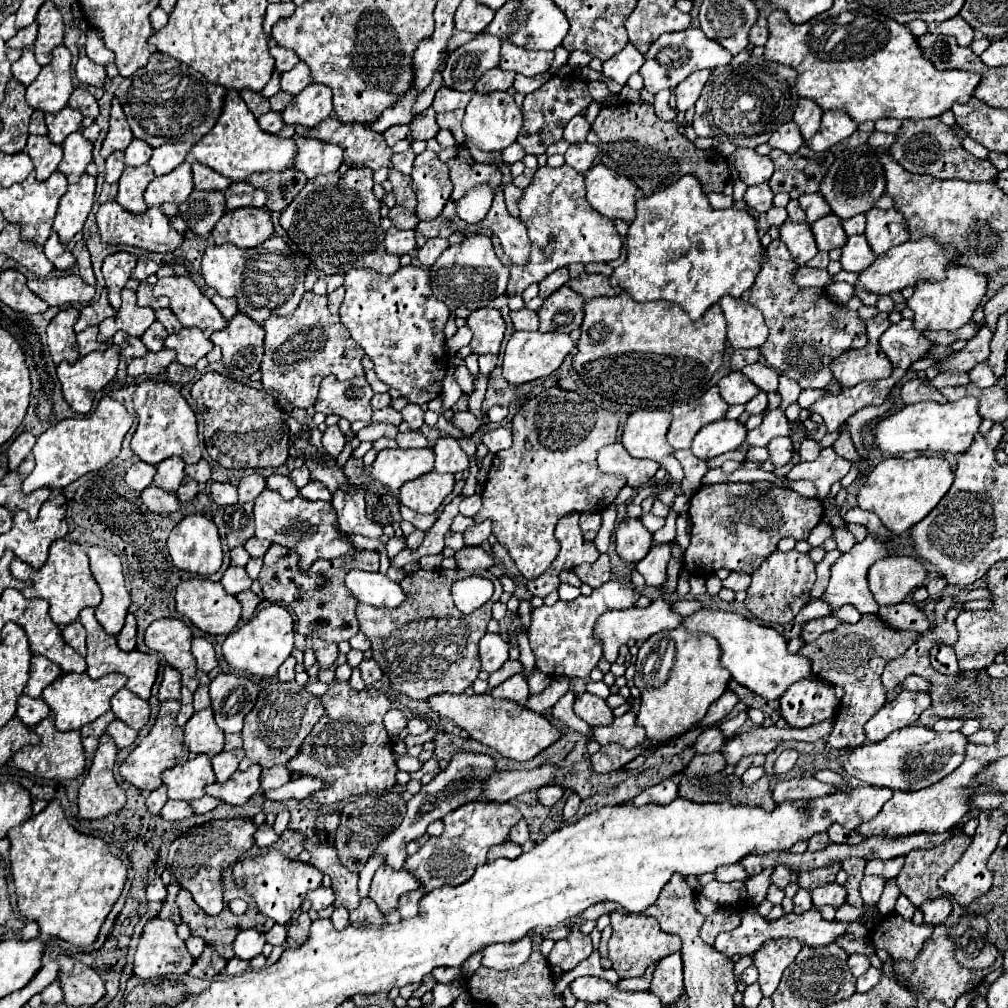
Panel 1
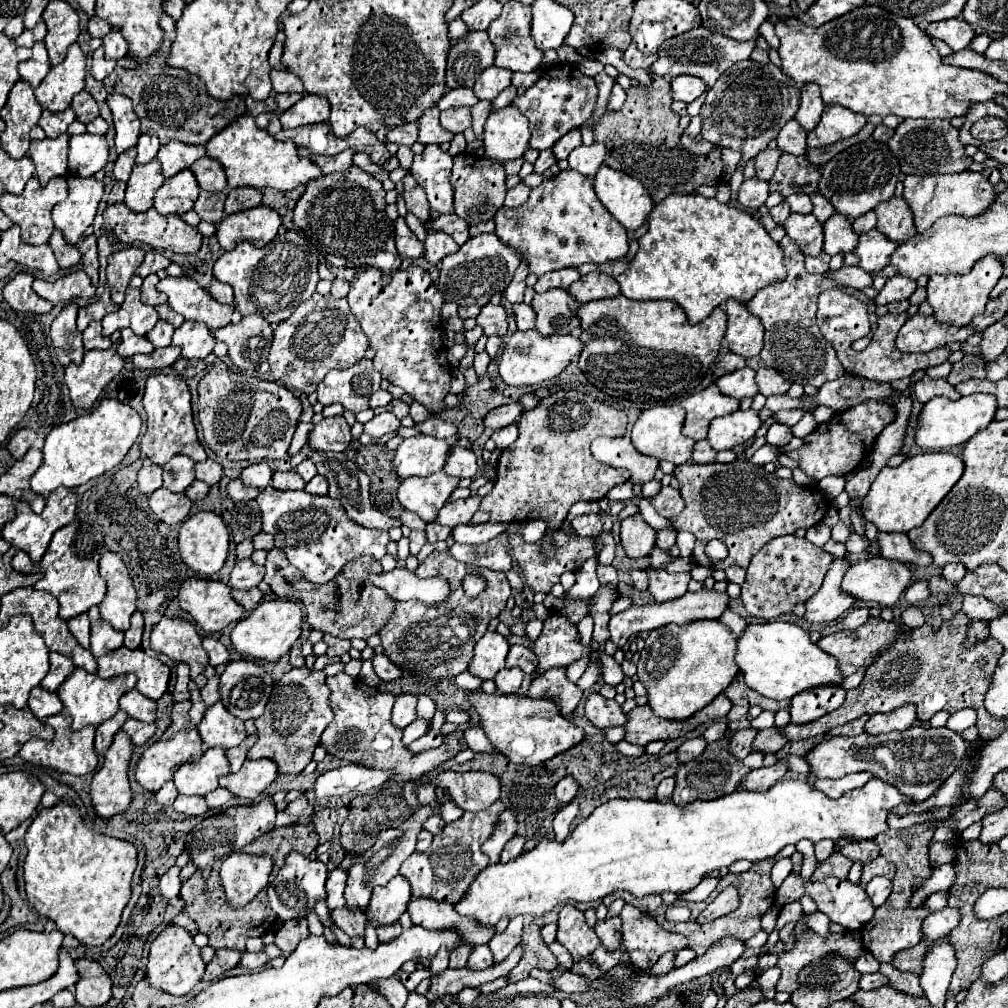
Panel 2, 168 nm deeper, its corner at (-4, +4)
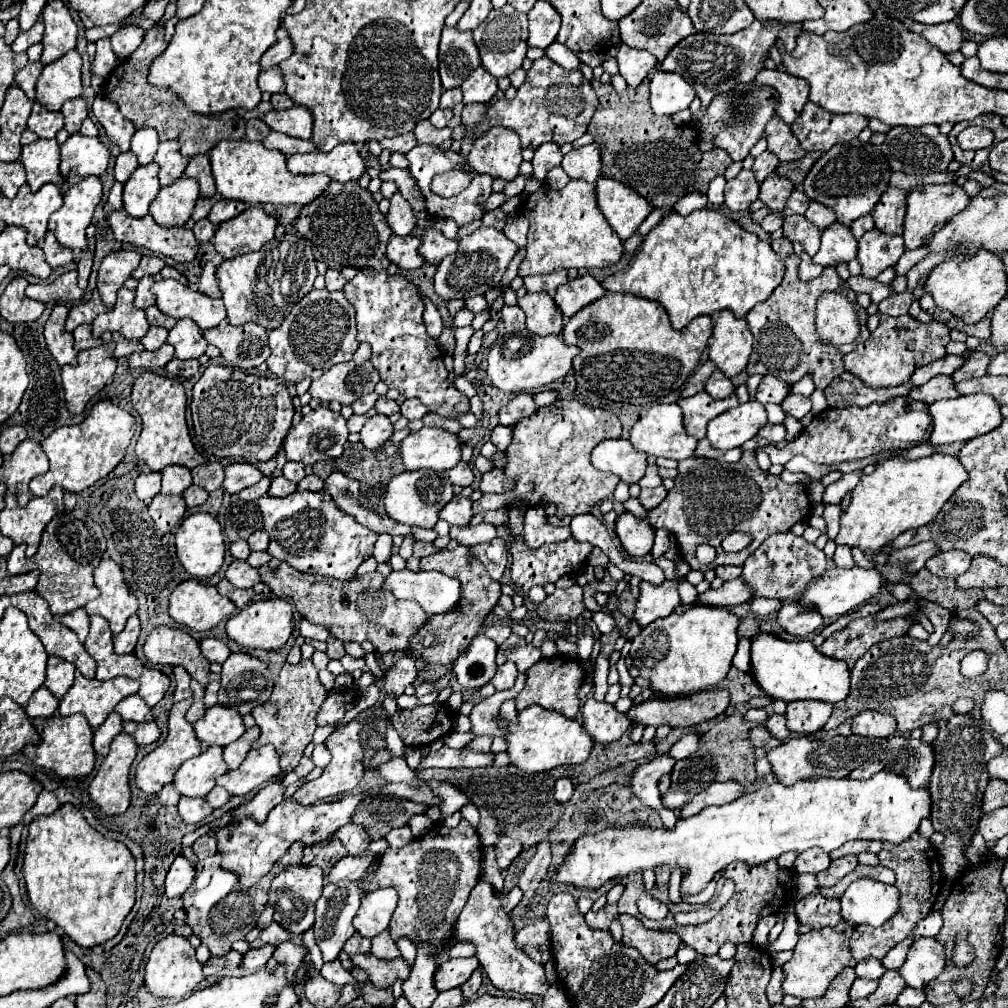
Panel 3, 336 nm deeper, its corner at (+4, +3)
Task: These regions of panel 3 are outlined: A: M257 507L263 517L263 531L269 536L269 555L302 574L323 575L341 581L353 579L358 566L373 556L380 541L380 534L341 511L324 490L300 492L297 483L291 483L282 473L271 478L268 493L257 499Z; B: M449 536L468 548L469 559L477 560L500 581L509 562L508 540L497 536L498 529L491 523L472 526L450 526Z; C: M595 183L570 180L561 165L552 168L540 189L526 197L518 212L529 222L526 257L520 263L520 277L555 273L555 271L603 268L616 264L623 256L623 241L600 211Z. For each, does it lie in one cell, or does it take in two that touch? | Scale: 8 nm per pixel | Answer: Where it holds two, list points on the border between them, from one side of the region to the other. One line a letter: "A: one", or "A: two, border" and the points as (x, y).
A: two, border (296, 490), (286, 496), (271, 496), (267, 494)
B: two, border (497, 536), (487, 542), (480, 542), (467, 547)
C: two, border (570, 181), (559, 188), (545, 183)

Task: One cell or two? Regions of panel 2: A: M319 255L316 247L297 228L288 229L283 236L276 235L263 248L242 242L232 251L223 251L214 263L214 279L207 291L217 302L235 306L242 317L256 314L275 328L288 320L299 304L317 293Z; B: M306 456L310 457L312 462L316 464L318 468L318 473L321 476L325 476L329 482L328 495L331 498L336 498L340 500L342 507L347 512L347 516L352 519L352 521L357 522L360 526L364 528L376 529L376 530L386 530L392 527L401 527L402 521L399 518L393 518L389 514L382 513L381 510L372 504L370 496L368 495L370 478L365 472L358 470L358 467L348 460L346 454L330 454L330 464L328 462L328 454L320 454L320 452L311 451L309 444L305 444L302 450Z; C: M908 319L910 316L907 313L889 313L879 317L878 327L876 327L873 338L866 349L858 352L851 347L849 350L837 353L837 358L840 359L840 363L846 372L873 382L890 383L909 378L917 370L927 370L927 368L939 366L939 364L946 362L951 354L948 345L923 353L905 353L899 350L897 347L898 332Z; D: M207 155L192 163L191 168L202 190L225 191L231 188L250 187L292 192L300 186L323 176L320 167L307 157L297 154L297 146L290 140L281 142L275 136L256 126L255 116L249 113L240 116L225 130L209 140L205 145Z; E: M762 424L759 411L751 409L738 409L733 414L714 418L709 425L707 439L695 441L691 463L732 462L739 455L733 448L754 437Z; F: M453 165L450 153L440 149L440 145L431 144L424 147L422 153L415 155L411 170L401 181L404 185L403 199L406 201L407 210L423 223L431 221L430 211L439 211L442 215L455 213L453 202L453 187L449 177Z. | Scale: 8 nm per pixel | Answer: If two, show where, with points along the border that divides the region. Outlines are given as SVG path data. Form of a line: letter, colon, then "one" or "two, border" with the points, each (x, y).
A: two, border (214, 279), (227, 283), (231, 287), (235, 305)
B: one
C: one
D: two, border (206, 155), (213, 157), (222, 166), (227, 189)
E: two, border (707, 439), (706, 441), (714, 449), (732, 450)
F: two, border (409, 172), (423, 189), (431, 209)

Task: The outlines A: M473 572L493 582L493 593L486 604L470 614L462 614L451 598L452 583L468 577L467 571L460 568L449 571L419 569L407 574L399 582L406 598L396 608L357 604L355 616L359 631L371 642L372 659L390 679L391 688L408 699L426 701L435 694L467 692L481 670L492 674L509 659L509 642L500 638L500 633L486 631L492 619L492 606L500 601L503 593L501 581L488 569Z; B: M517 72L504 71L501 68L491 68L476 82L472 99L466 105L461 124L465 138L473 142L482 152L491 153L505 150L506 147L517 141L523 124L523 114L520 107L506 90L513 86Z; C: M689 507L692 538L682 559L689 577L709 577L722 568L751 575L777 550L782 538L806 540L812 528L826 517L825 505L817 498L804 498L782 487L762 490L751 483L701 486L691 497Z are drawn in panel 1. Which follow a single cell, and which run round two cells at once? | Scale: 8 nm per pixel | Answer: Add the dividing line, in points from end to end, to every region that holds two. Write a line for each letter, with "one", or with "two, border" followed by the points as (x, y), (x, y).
A: two, border (487, 633), (478, 642), (478, 656), (481, 669)
B: two, border (474, 91), (491, 92), (496, 89), (505, 91)
C: one

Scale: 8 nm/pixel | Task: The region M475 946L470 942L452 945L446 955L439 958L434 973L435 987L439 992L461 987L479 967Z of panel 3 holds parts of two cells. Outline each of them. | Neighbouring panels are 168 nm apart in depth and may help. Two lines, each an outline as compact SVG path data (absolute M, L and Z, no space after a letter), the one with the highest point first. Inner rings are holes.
M461 942L452 945L452 948L447 952L447 958L468 958L473 957L476 953L475 946L470 942Z
M442 955L438 960L436 973L434 973L436 989L442 992L461 987L477 967L479 967L479 961L475 956L447 958L446 955Z

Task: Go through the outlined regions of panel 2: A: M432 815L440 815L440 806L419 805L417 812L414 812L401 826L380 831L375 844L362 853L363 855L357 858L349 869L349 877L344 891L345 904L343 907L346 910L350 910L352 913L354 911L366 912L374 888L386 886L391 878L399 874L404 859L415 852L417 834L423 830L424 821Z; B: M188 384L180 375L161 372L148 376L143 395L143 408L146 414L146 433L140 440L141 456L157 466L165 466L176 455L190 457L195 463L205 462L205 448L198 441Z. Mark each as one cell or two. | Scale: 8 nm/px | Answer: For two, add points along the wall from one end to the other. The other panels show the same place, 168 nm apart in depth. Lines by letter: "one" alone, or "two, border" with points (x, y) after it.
A: one
B: one

